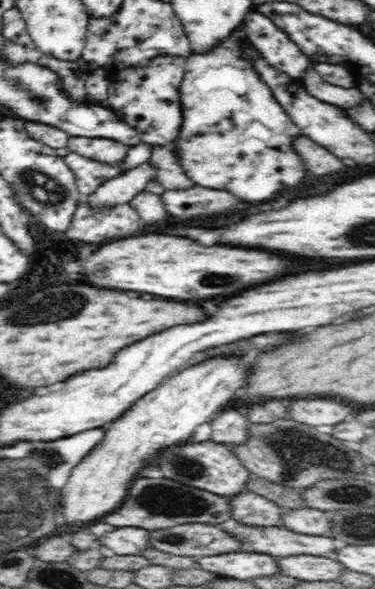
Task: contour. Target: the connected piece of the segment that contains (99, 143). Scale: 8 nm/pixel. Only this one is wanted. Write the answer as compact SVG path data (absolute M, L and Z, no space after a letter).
M70 138L68 150L104 164L118 164L126 159L129 146L108 142L106 138Z

